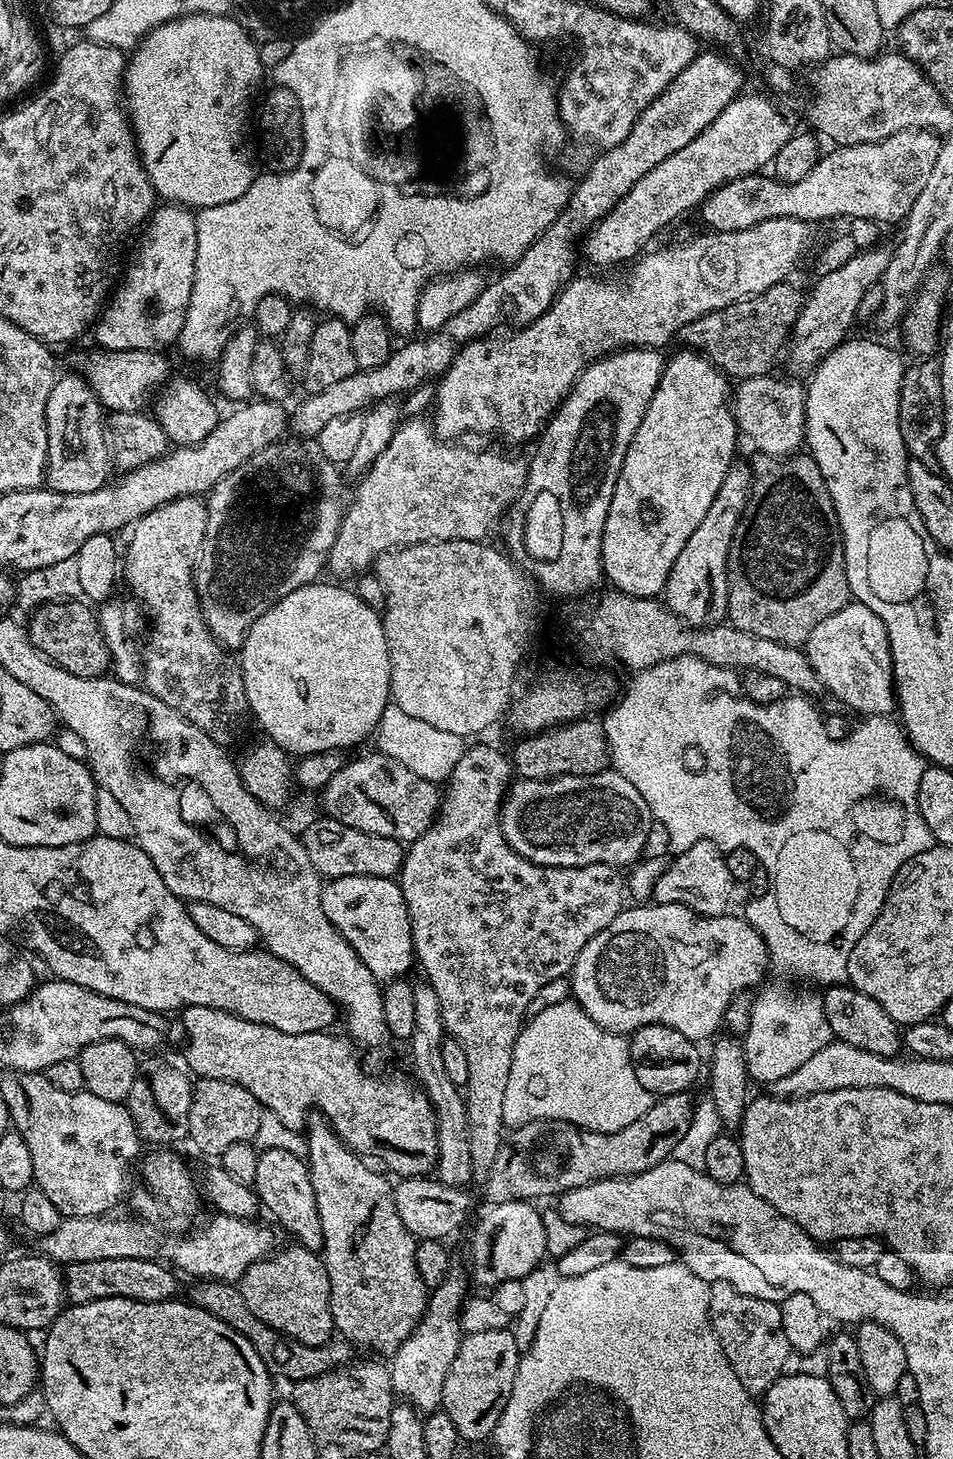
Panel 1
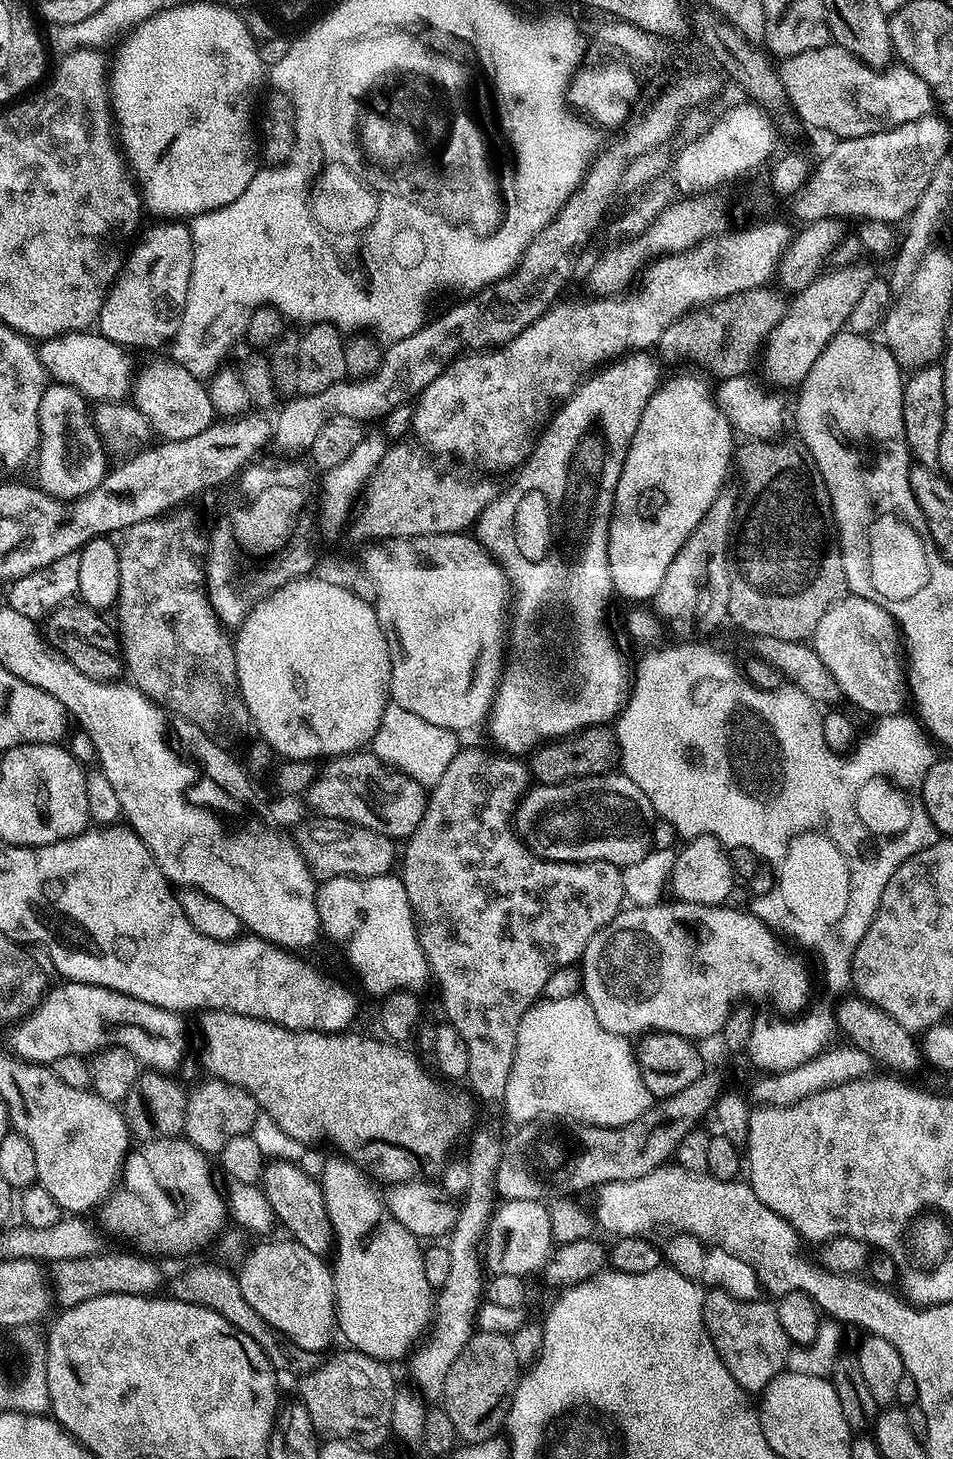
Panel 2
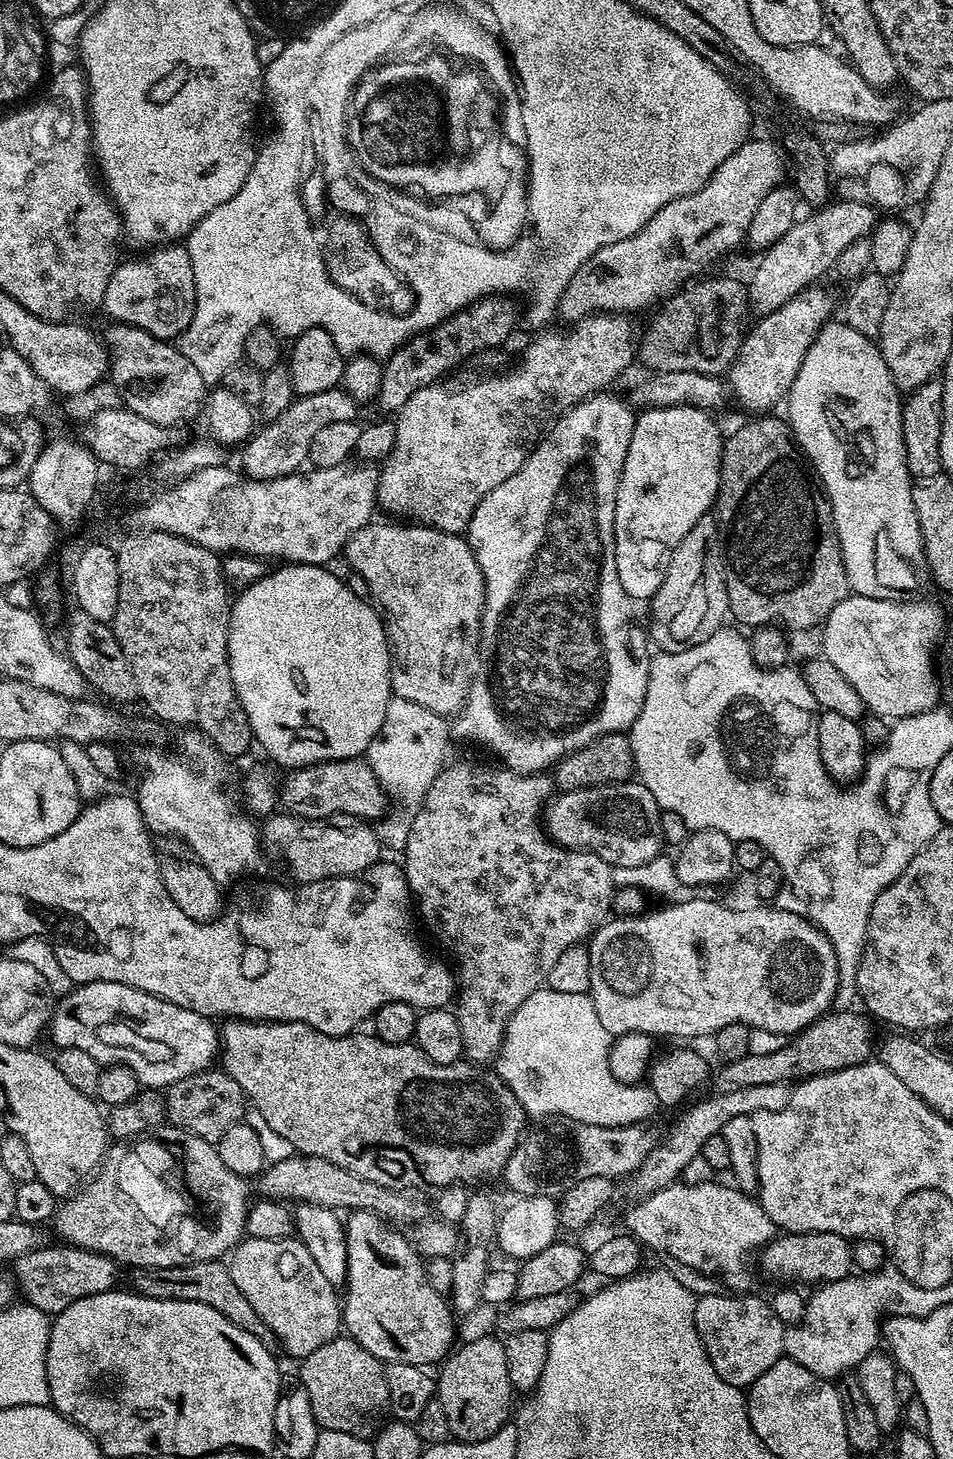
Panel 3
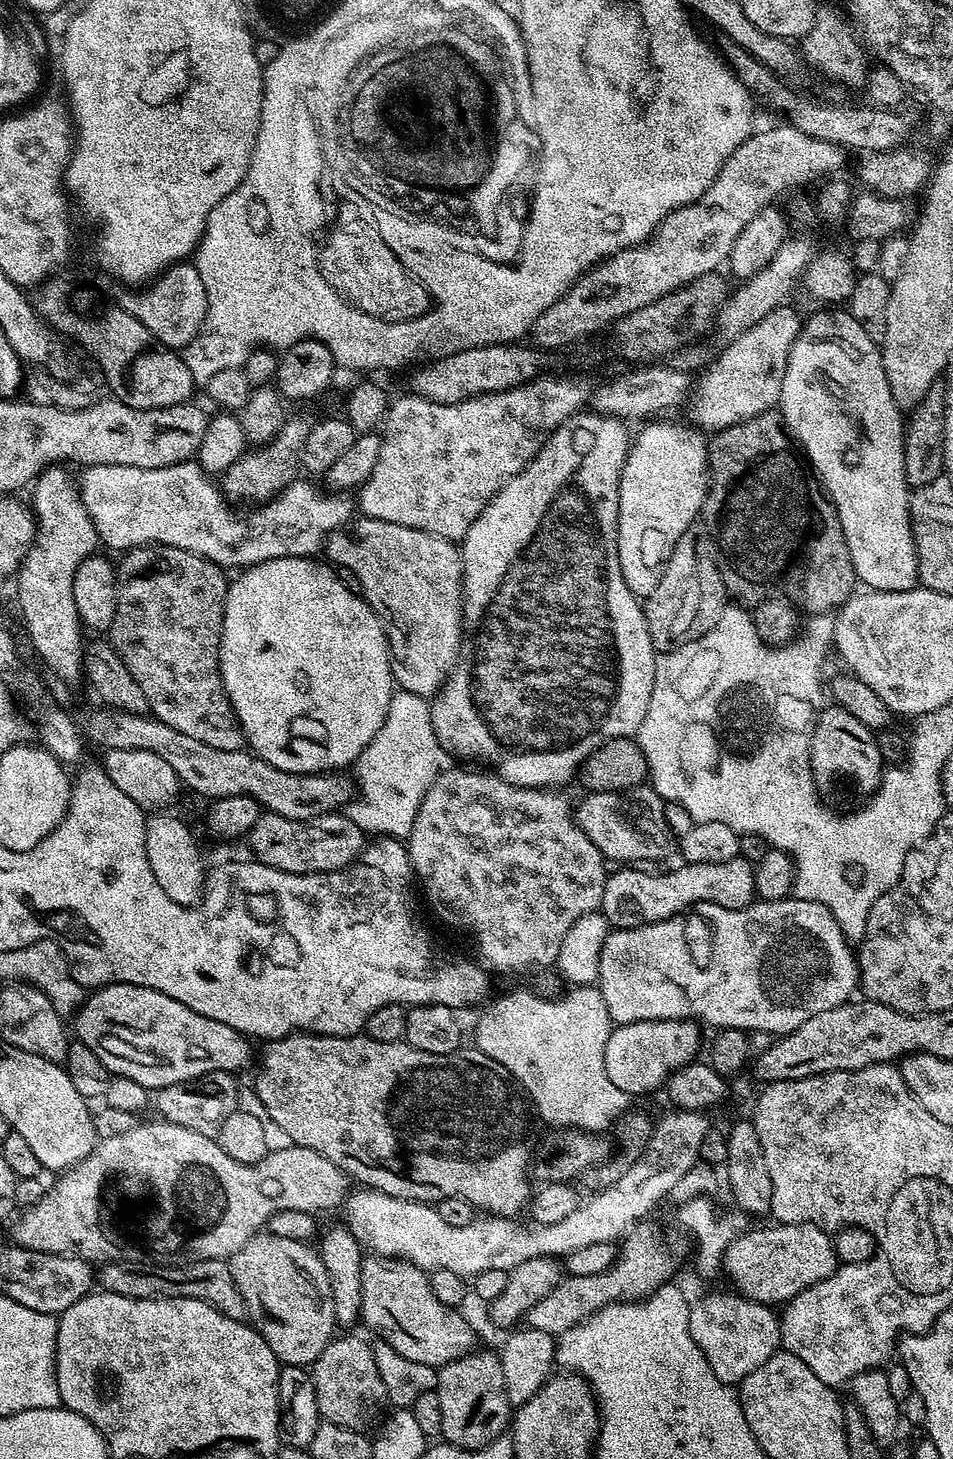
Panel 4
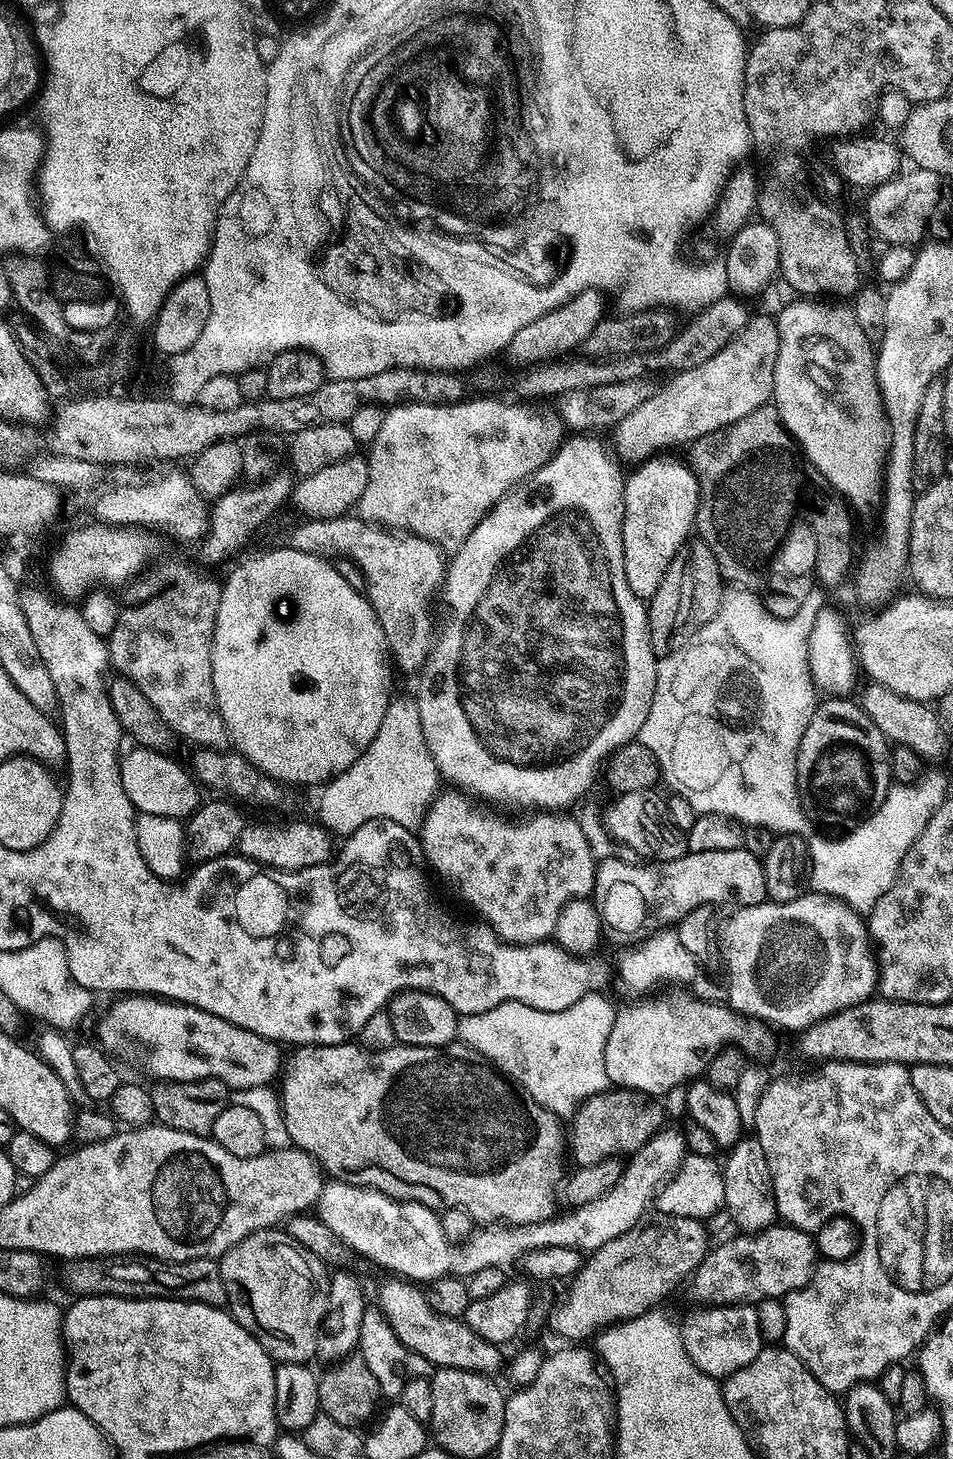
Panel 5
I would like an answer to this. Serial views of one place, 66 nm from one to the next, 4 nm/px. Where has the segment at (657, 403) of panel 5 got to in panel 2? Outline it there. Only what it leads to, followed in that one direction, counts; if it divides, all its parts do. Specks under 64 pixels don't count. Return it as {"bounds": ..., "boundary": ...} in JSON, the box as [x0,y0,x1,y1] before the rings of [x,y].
{"bounds":[762,262,874,389],"boundary":[[[859,262],[852,267],[833,267],[831,270],[825,270],[814,282],[810,282],[808,288],[795,293],[793,300],[796,301],[787,305],[784,317],[780,319],[778,326],[774,326],[762,349],[764,372],[773,384],[773,389],[799,389],[806,374],[810,374],[810,366],[818,362],[818,354],[822,354],[832,337],[837,336],[847,325],[850,310],[854,310],[858,298],[861,298],[874,277],[874,272],[865,264]]]}

